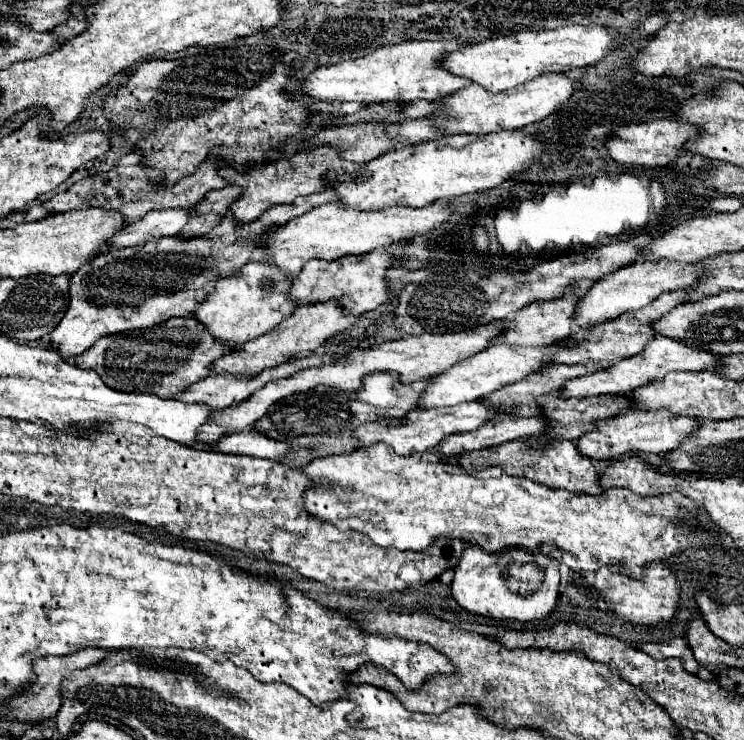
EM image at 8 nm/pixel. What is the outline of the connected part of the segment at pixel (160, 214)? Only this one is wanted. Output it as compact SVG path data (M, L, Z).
M165 209L165 211L149 211L141 221L125 225L113 241L109 241L111 249L125 249L145 245L149 241L157 241L167 235L177 235L181 227L189 221L191 209Z

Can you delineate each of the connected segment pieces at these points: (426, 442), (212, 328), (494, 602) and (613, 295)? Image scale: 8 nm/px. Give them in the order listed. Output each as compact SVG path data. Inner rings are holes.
M471 401L471 403L461 403L453 407L443 407L443 409L425 409L425 411L409 411L401 421L373 421L369 425L361 425L357 429L355 439L357 447L355 449L367 449L369 445L375 445L377 441L383 441L391 449L395 449L397 455L409 455L409 453L423 453L435 445L439 445L447 435L455 431L473 431L499 415L501 411L487 409L481 401Z
M247 263L231 277L217 281L205 301L193 311L193 317L205 325L217 341L229 347L239 345L271 331L299 307L289 299L289 285L291 279L271 263Z
M471 545L469 549L463 551L463 557L459 565L455 567L455 577L451 581L451 595L465 611L475 613L475 615L483 615L491 619L515 619L521 623L541 621L551 613L559 597L559 561L553 557L549 559L549 555L543 555L543 553L535 553L533 557L529 557L523 551L487 553L481 547ZM511 559L515 559L517 563L537 561L539 565L545 565L545 585L541 585L537 593L529 593L529 597L517 597L517 593L509 593L509 589L505 589L505 581L501 573L505 571Z
M657 261L657 263L633 263L617 273L609 273L609 277L601 277L597 285L593 285L579 301L577 301L577 317L573 321L575 327L581 325L595 325L607 319L615 319L625 311L641 309L657 299L659 293L677 291L691 287L697 281L699 271L691 263L671 263L671 261Z

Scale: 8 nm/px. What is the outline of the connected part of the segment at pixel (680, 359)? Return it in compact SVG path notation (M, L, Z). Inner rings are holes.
M655 337L645 349L633 357L621 359L619 363L601 369L601 373L589 373L585 377L575 377L573 381L565 381L561 395L565 399L569 397L595 397L595 395L605 395L605 393L629 393L641 385L647 385L655 379L663 379L671 371L705 371L705 369L715 369L717 367L717 355L711 355L703 349L691 347L687 343L673 341L669 337Z

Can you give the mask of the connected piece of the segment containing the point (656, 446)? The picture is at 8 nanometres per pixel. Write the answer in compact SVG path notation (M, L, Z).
M629 411L611 417L611 421L601 421L595 431L589 431L577 439L577 451L583 457L611 461L625 453L655 453L665 455L667 451L679 447L691 431L699 427L701 421L691 417L669 415L669 411Z

